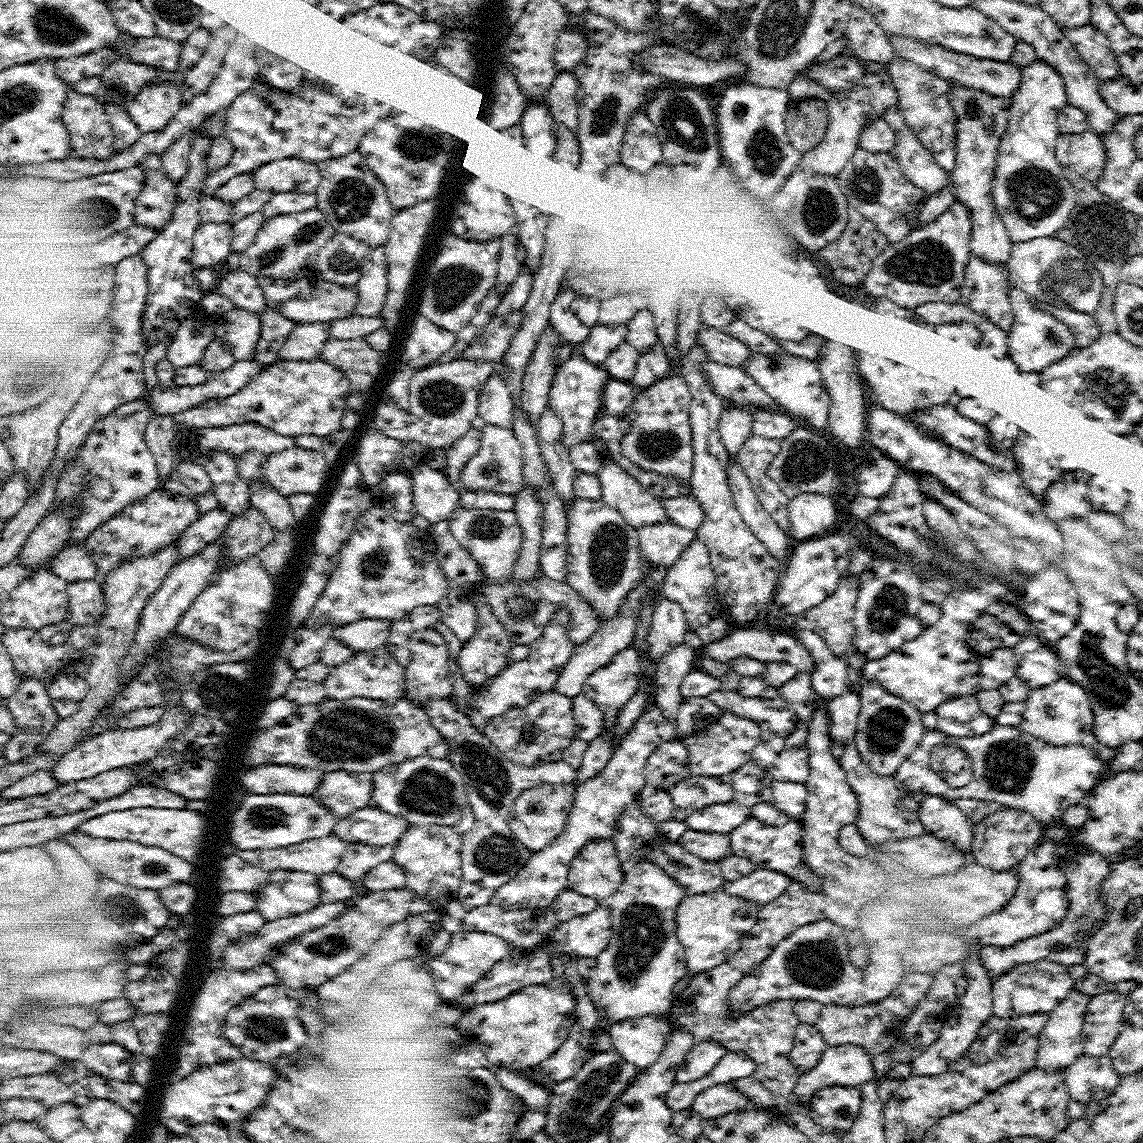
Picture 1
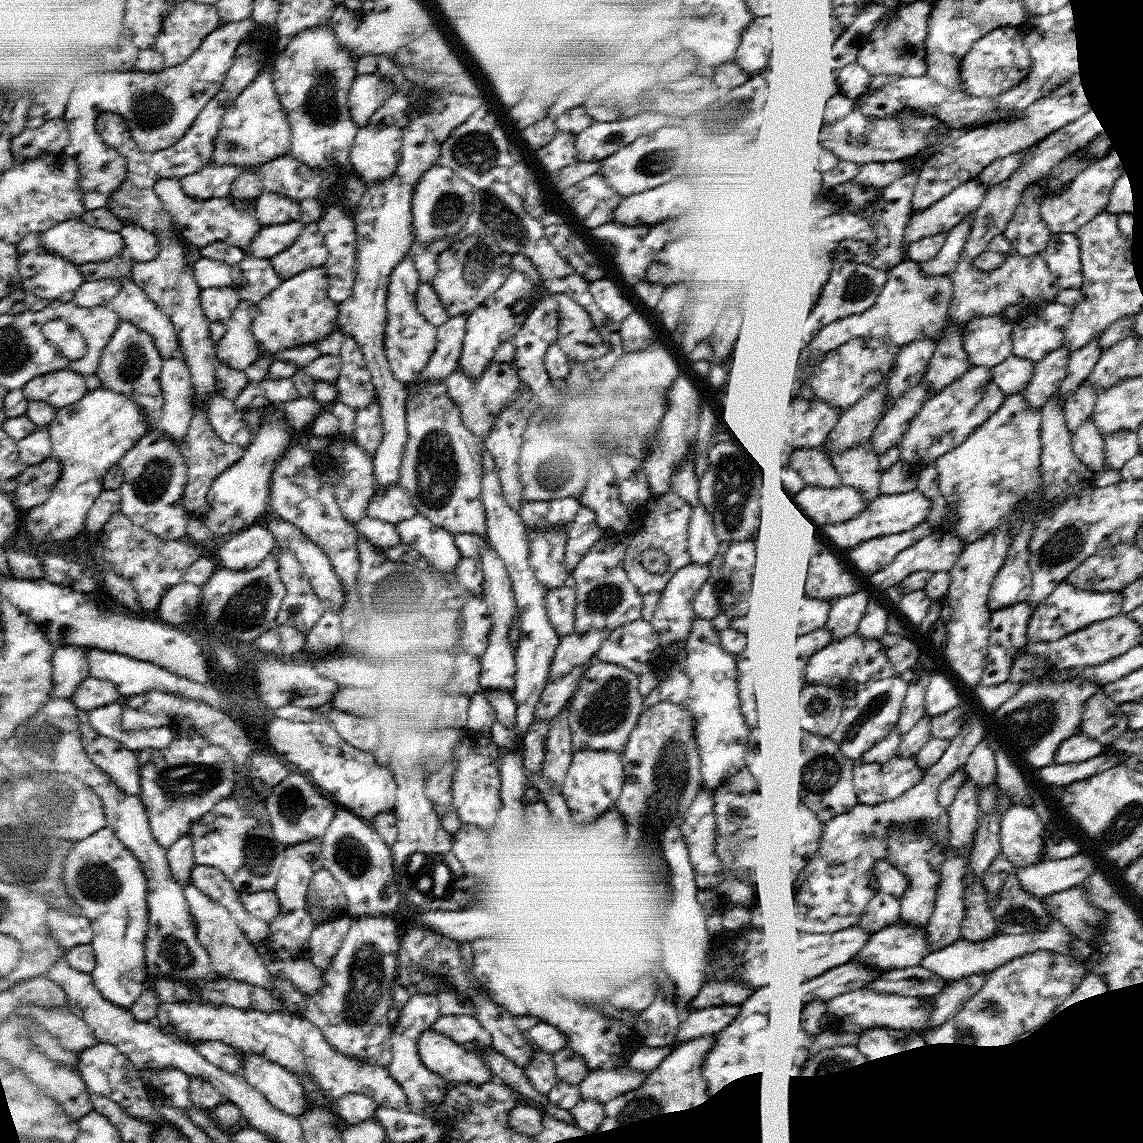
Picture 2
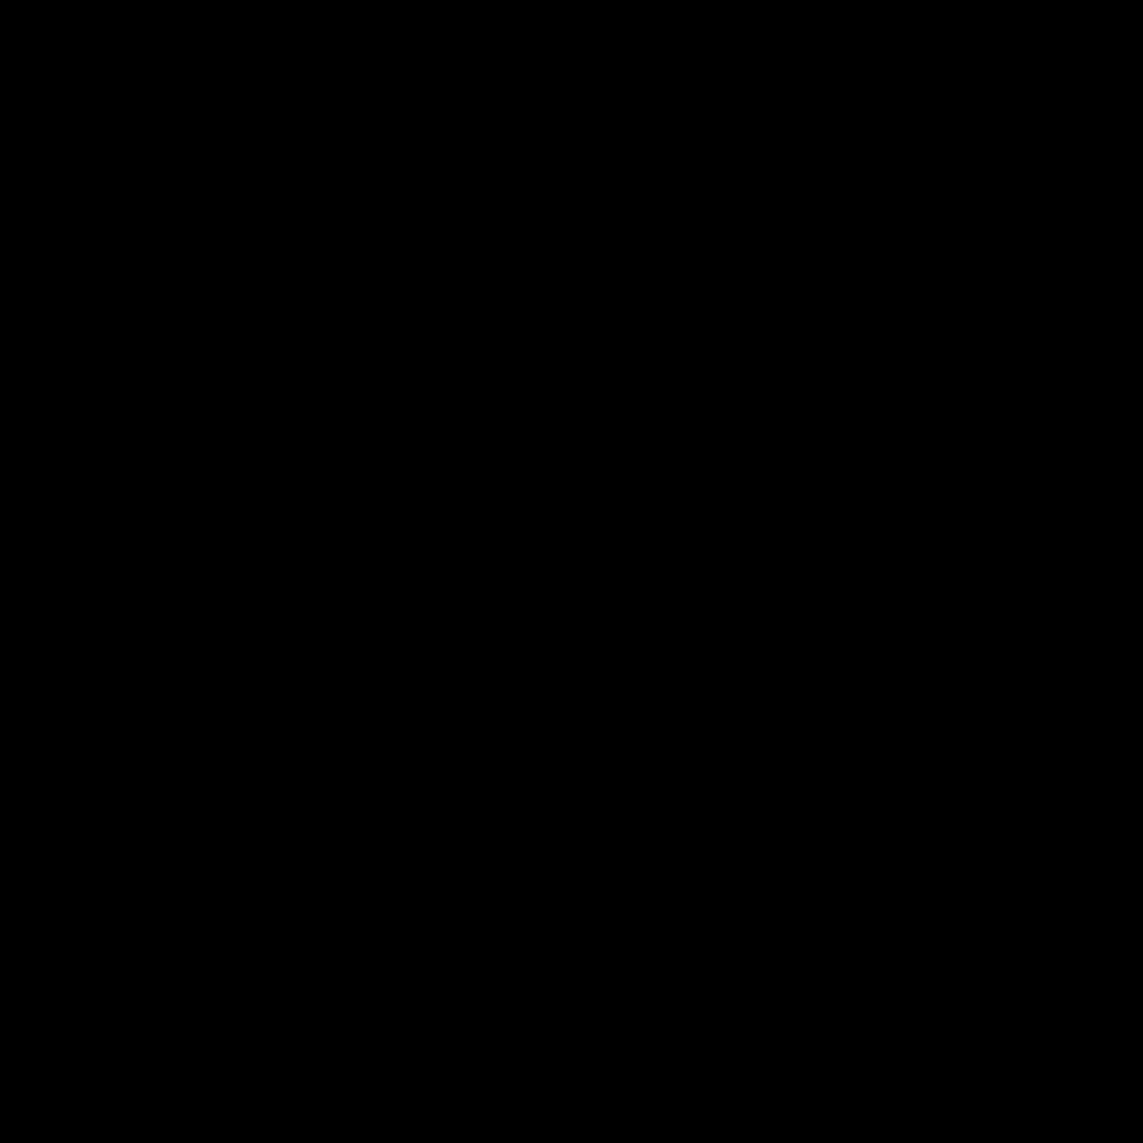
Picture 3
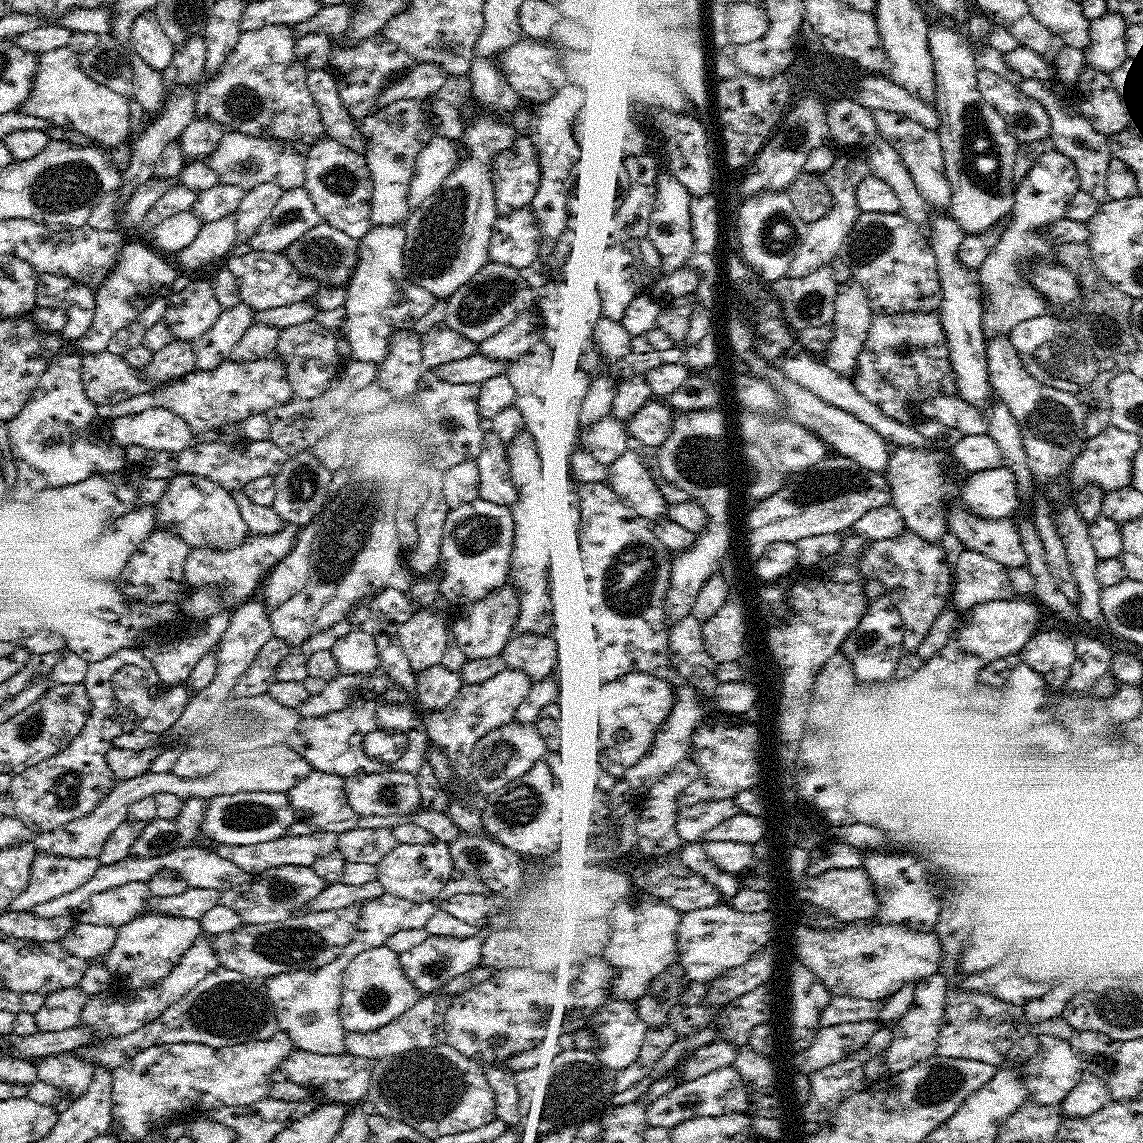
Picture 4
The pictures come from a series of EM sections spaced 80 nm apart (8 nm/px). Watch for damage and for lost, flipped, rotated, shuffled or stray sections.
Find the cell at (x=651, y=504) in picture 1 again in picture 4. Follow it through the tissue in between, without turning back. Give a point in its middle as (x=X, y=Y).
(x=631, y=481)

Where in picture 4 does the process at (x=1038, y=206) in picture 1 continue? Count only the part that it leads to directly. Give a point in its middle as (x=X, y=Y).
(x=1042, y=200)

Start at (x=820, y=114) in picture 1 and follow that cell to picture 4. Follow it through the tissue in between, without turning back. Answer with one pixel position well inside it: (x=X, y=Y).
(x=812, y=200)

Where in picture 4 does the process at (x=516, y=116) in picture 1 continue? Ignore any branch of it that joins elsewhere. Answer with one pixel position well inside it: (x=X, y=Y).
(x=516, y=173)

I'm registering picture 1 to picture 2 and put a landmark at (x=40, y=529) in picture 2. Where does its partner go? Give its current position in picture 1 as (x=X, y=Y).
(x=1003, y=582)

